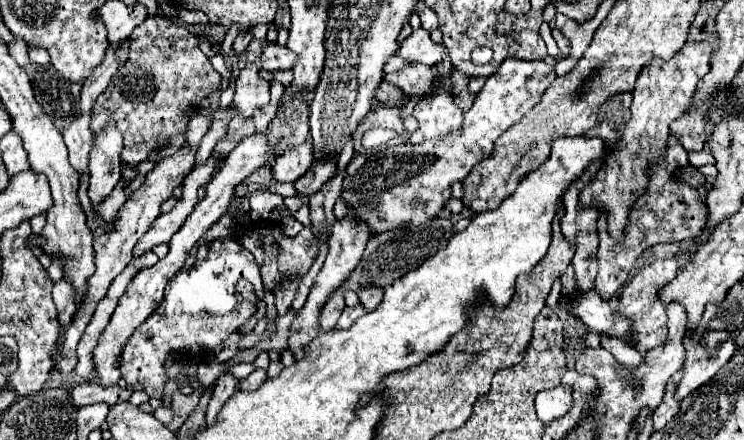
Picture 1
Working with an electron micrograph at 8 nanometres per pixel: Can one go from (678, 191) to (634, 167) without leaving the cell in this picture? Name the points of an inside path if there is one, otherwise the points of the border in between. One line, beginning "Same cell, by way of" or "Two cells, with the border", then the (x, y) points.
Two cells, with the border (627, 226), (631, 205), (634, 205), (637, 197), (642, 196), (647, 190), (650, 166), (656, 160), (663, 160), (663, 157), (666, 157), (671, 133)

